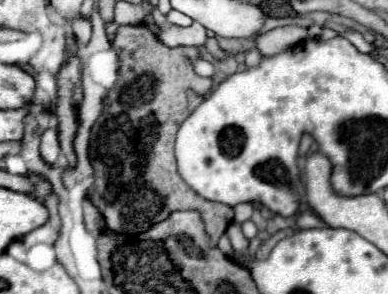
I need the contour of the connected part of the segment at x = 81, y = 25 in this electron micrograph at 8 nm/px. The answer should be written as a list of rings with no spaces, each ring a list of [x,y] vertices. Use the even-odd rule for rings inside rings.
[[[78,17],[74,23],[72,23],[72,37],[76,39],[78,45],[86,45],[90,41],[90,33],[92,33],[92,25],[88,19],[82,19]]]

